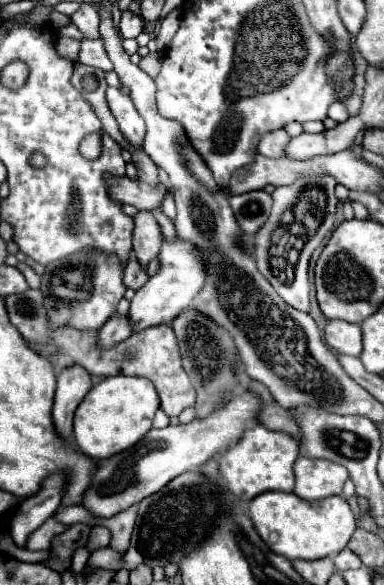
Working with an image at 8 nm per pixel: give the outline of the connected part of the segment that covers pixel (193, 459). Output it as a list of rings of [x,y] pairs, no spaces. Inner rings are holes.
[[[248,391],[236,395],[226,407],[210,413],[204,419],[194,419],[186,425],[168,425],[164,429],[150,429],[136,445],[130,449],[96,461],[96,471],[90,485],[86,487],[80,505],[88,509],[90,515],[98,519],[108,519],[126,511],[132,505],[138,505],[144,497],[162,489],[172,477],[186,471],[198,471],[212,455],[222,453],[232,443],[242,437],[244,425],[248,419],[254,419],[260,409],[260,399]]]

